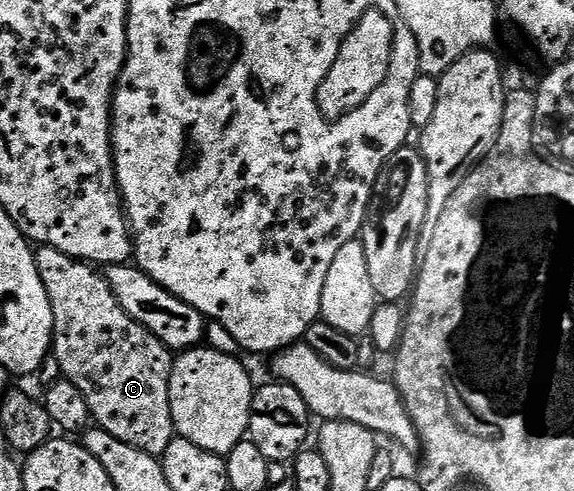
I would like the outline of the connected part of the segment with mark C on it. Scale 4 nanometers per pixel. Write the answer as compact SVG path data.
M37 246L34 254L38 265L38 277L42 277L42 285L46 289L46 297L50 297L50 309L54 313L51 354L54 356L54 363L56 359L57 365L60 366L59 374L63 378L69 379L82 393L82 397L88 406L88 414L94 420L95 426L102 428L106 433L110 433L110 437L118 437L118 441L122 441L134 449L145 451L157 457L163 455L166 445L170 445L170 441L174 437L172 414L170 413L170 389L168 388L174 362L173 352L169 351L165 343L158 341L158 337L154 337L154 333L150 333L145 327L138 325L138 321L134 321L134 317L126 314L122 309L122 305L118 305L107 278L101 272L99 275L96 272L99 270L93 264L86 263L82 259L71 259L66 253L62 253L53 247Z

